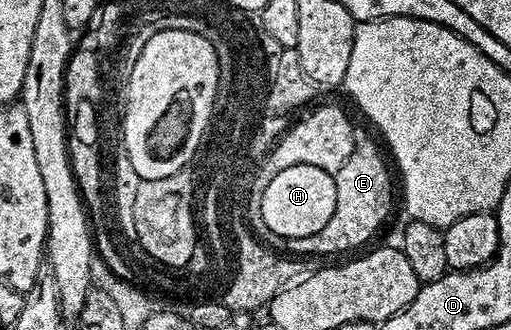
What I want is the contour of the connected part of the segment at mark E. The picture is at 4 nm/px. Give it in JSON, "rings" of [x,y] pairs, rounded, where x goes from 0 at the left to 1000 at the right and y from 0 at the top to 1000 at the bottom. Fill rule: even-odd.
{"rings":[[[708,391],[693,394],[693,427],[697,436],[685,476],[677,476],[669,512],[654,521],[658,606],[654,645],[646,645],[646,670],[638,670],[638,682],[630,682],[622,706],[589,724],[560,724],[544,736],[548,748],[577,752],[579,761],[607,761],[618,779],[665,773],[671,761],[689,761],[695,748],[708,745],[744,685],[742,700],[761,673],[759,648],[767,639],[771,530],[769,521],[767,530],[759,521],[759,506],[751,497],[753,461],[750,455],[744,461],[736,448],[734,427]]]}

